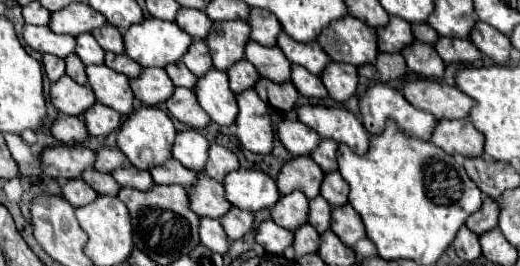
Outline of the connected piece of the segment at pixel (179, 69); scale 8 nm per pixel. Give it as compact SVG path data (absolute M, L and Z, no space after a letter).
M182 63L168 65L166 73L174 81L176 87L190 87L190 89L194 89L194 83L198 83L198 77L194 73L190 73Z

